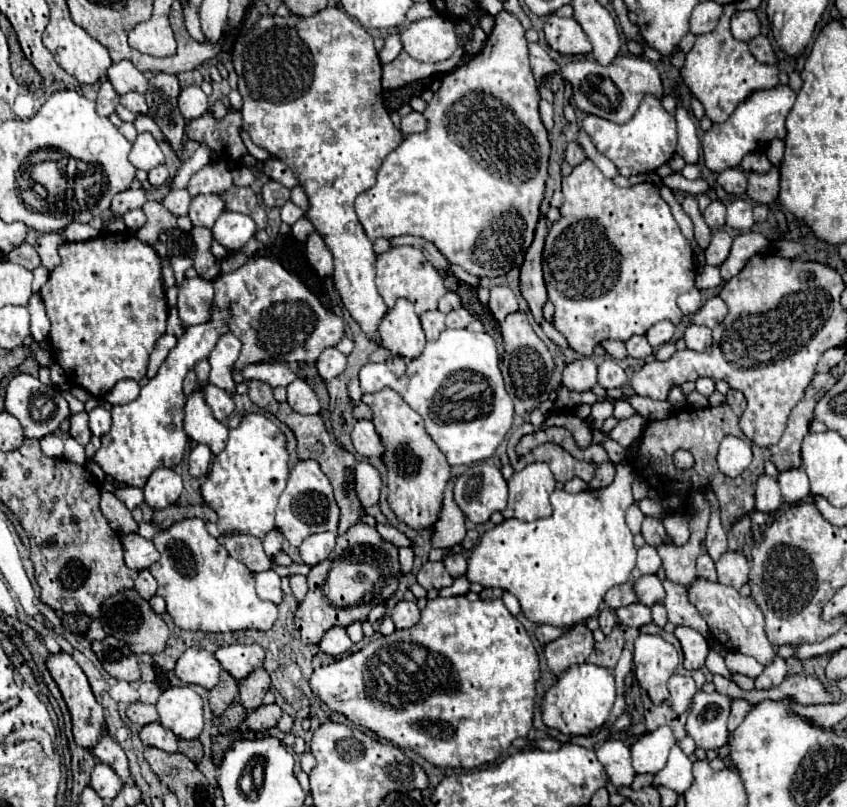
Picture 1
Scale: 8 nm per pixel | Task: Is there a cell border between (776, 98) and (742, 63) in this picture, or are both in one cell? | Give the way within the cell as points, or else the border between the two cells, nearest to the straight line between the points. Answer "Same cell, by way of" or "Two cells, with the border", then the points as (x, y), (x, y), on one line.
Two cells, with the border (724, 123), (724, 121), (730, 118), (730, 115), (734, 114), (736, 107), (745, 103), (746, 99), (749, 99), (753, 92), (775, 89), (779, 84)

